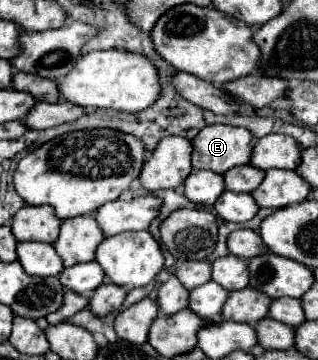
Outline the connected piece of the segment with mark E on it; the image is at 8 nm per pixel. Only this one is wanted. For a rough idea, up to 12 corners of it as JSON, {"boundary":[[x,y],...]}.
{"boundary":[[210,125],[192,141],[192,167],[226,173],[246,165],[254,137]]}

